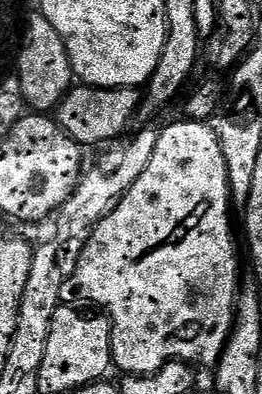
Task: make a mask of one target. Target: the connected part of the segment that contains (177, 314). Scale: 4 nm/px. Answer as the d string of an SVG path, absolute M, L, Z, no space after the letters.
M181 119L174 121L165 130L159 132L158 142L154 152L150 154L144 171L136 183L118 202L111 213L92 230L88 243L82 249L76 271L68 279L65 287L67 294L75 293L82 301L91 301L99 305L108 314L108 320L112 326L110 331L110 355L115 366L118 365L126 375L149 375L158 373L170 361L184 361L195 366L217 366L222 352L226 347L226 341L230 332L234 329L234 308L238 305L238 249L234 246L234 233L230 230L230 184L228 183L228 171L224 163L224 151L220 151L220 143L213 128L204 121L191 121Z

